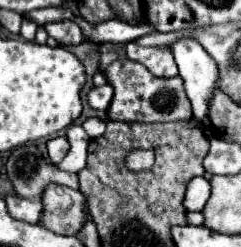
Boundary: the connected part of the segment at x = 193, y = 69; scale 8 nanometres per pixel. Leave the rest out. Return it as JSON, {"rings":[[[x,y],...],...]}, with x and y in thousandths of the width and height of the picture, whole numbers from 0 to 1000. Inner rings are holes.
{"rings":[[[751,158],[710,182],[726,206],[726,255],[743,271],[743,312],[768,328],[776,393],[801,425],[801,466],[876,522],[867,482],[867,417],[884,393],[884,368],[909,360],[909,271],[867,231],[867,215],[809,174],[801,158]]]}

